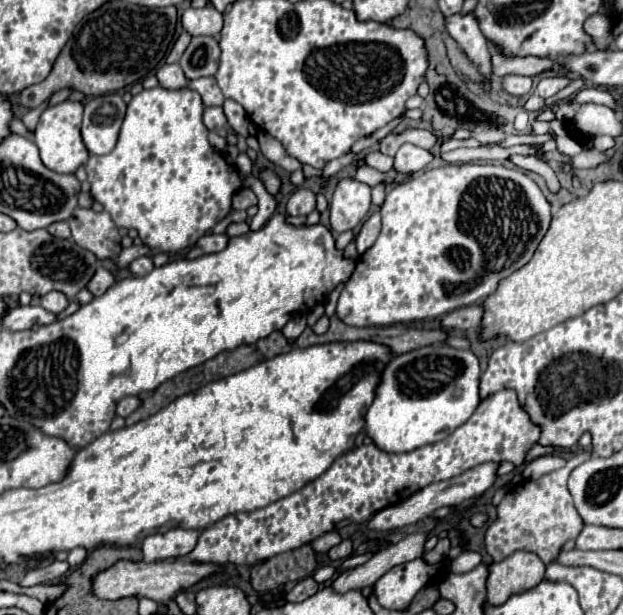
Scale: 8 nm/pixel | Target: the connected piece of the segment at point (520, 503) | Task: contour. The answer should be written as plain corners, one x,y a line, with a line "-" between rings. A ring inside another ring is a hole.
591,451
579,454
568,459
561,470
555,470
539,478
537,482
525,480
505,494
505,498
497,506
497,520
489,526
485,534
485,548
495,562
501,562
503,558
507,558
517,550
527,550
535,552
545,564
549,564
557,558
561,546
567,540
577,538
581,534
585,524
573,506
573,498
567,490
567,478
575,466
579,466
591,456

